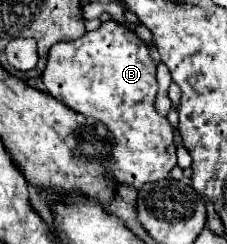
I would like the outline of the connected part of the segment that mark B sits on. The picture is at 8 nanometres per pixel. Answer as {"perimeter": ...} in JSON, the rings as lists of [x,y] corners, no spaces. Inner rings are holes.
{"perimeter":[[[108,20],[98,30],[86,32],[82,38],[74,42],[54,44],[48,54],[42,82],[46,84],[48,92],[60,102],[64,102],[68,108],[104,122],[114,132],[116,146],[110,166],[116,182],[140,188],[146,182],[156,182],[166,178],[170,170],[176,166],[176,146],[174,146],[172,126],[164,116],[160,116],[154,110],[154,100],[158,92],[156,66],[148,54],[148,48],[144,46],[142,40],[138,40],[138,36],[132,30],[124,28],[114,20]]]}

